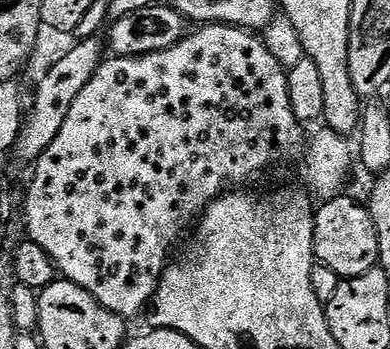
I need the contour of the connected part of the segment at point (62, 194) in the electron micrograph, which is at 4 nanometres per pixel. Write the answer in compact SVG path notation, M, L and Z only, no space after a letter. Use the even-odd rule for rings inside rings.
M205 23L194 31L186 32L184 39L175 43L175 47L148 53L142 57L110 56L102 60L95 71L91 83L79 91L79 99L67 111L67 120L63 123L59 135L55 135L51 147L32 166L33 182L29 185L29 194L25 197L25 229L28 240L39 243L43 251L53 260L56 272L62 278L87 291L107 311L126 319L137 317L146 312L147 306L157 293L161 275L170 264L169 252L173 244L194 228L195 222L204 213L205 208L219 196L238 187L245 187L252 177L257 177L272 161L289 161L292 157L300 158L307 137L301 134L302 122L295 119L291 111L289 98L289 75L275 55L265 45L256 32L238 29L235 25Z

